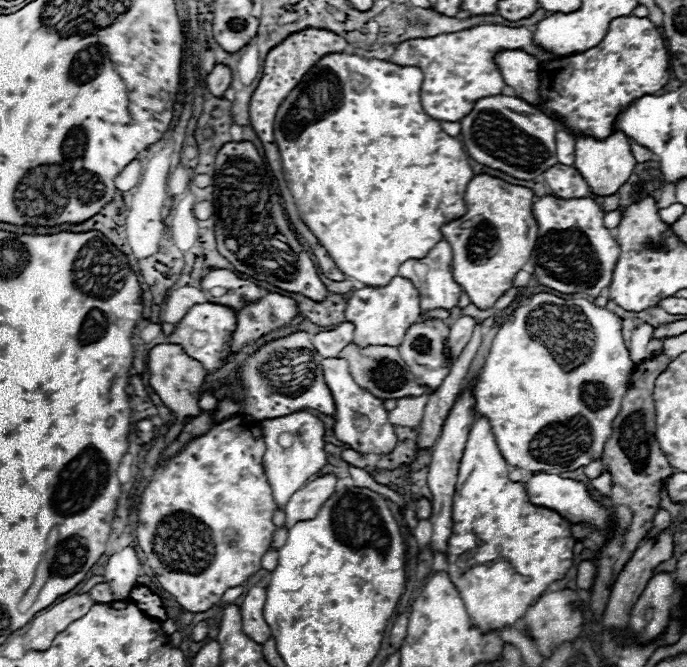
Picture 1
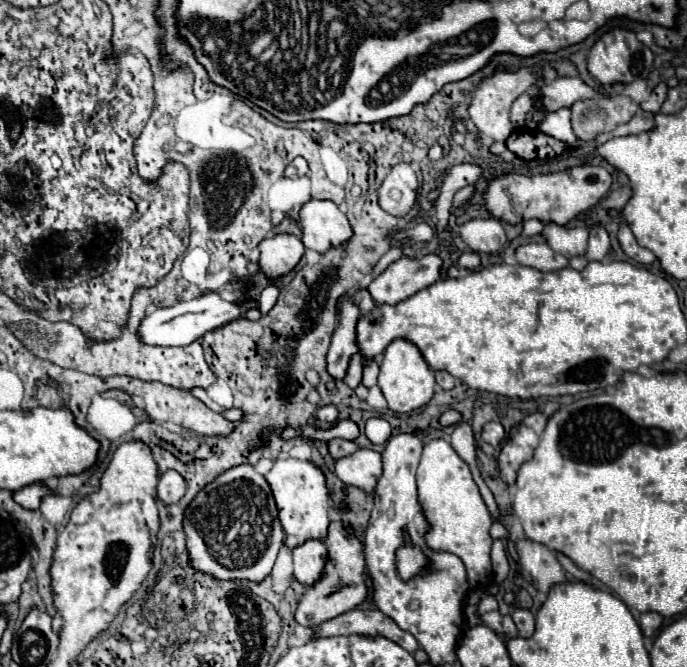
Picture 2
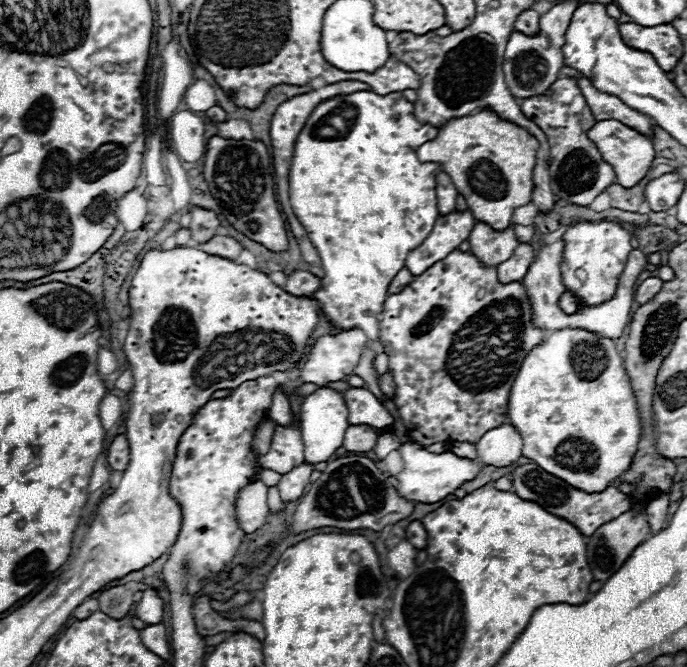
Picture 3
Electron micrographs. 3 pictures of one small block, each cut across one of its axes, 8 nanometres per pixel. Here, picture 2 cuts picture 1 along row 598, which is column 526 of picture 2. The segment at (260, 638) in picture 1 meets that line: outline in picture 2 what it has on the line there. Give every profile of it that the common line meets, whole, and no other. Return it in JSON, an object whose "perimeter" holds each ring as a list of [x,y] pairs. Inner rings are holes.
{"perimeter":[[[530,242],[530,244],[518,246],[516,260],[518,260],[518,264],[536,268],[540,272],[552,272],[552,270],[560,270],[560,268],[568,266],[568,258],[554,252],[544,242]]]}

